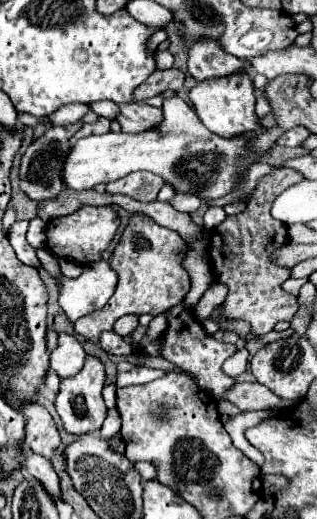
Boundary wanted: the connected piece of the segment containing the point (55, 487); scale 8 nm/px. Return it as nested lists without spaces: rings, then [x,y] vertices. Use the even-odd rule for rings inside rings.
[[[27,450],[23,454],[23,466],[29,470],[29,474],[33,478],[37,478],[43,488],[47,490],[47,494],[51,494],[51,498],[55,498],[55,502],[61,502],[61,486],[59,486],[59,476],[55,474],[51,462],[31,450]]]

